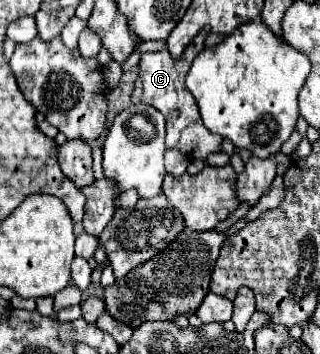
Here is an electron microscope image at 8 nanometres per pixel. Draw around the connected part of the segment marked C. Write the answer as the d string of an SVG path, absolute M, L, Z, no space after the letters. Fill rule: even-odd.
M201 30L193 38L193 42L187 46L187 50L181 54L179 60L173 60L167 50L143 54L141 62L139 62L139 78L135 80L135 90L131 94L133 104L139 104L139 102L151 104L165 116L165 122L167 122L165 144L167 144L167 148L177 148L183 154L187 154L187 158L197 158L197 160L207 158L207 154L219 152L221 140L223 140L223 138L219 138L219 134L213 134L211 130L207 130L201 124L203 120L199 118L199 106L197 106L193 94L185 86L185 76L189 74L193 58L205 48L205 38L207 38L207 30Z

